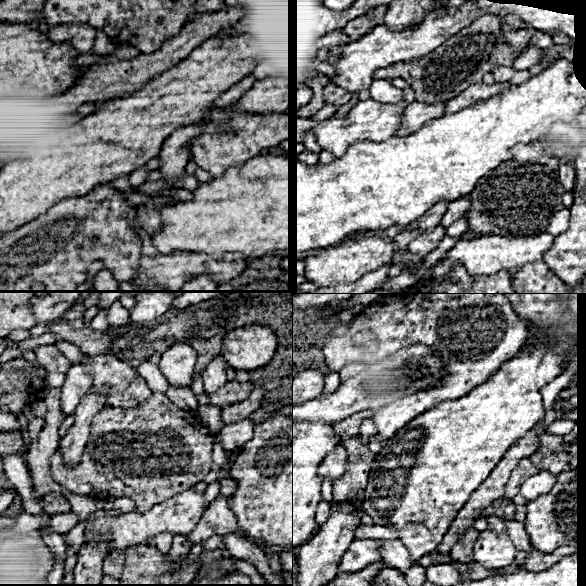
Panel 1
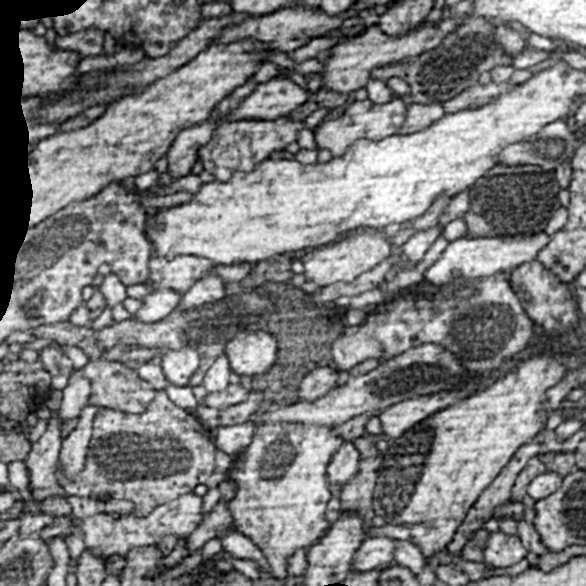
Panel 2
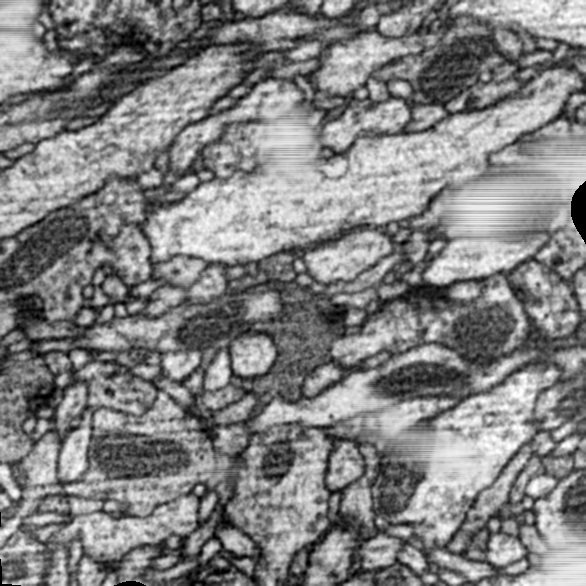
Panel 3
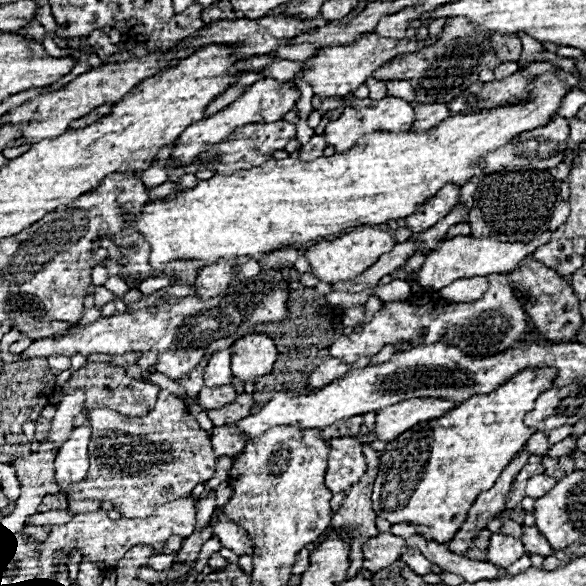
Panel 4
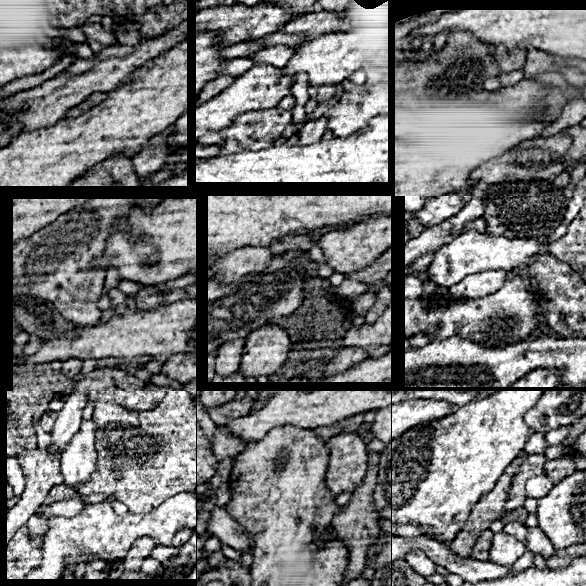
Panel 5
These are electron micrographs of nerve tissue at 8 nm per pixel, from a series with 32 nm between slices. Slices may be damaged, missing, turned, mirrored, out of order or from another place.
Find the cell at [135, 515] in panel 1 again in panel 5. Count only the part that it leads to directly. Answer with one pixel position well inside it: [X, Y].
[97, 531]

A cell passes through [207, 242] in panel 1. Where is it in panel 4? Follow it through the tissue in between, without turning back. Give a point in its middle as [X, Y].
[386, 177]

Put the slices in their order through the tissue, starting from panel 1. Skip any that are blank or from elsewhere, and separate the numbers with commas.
1, 2, 3, 4, 5

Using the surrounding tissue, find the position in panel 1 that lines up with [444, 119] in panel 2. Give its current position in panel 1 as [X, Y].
[448, 118]

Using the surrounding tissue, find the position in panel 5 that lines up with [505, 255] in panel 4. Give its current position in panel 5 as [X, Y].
[519, 251]

